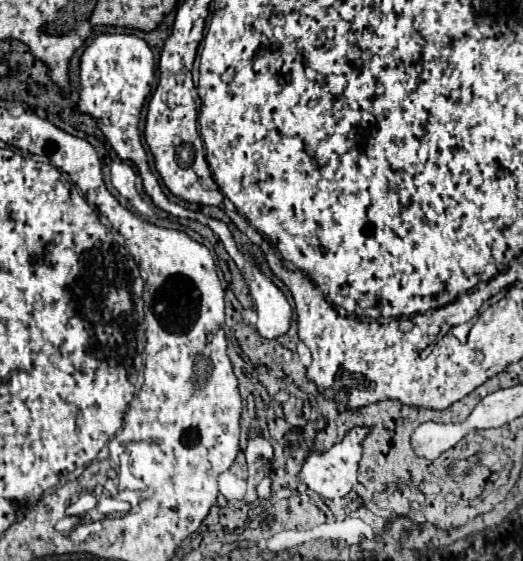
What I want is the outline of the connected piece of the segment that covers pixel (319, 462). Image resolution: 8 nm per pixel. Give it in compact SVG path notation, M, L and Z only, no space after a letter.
M354 426L330 450L326 450L326 452L318 452L318 450L308 452L304 462L302 462L302 468L298 472L298 478L310 490L322 494L324 498L342 498L342 496L346 496L352 490L352 486L356 484L356 470L358 470L360 454L362 454L362 442L370 434L370 430L372 428L368 428L368 426Z

